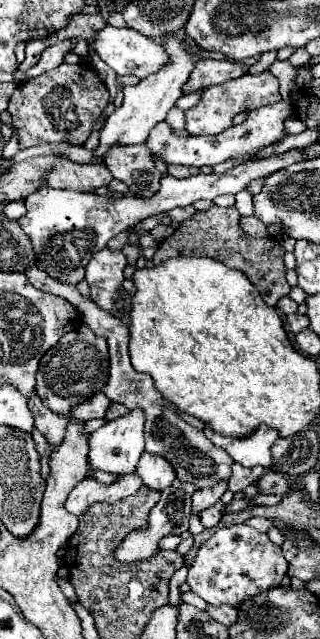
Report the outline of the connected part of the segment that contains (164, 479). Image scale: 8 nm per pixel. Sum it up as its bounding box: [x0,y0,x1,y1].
[137,451,175,491]

